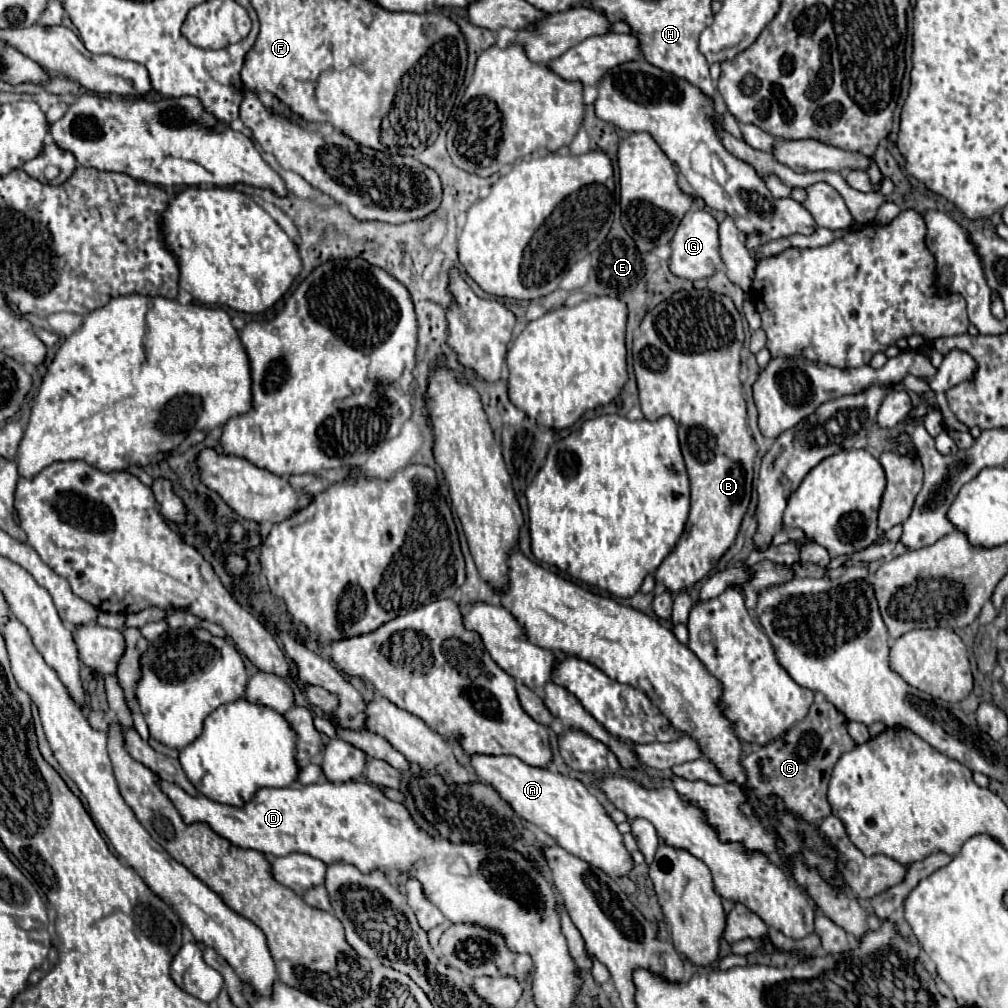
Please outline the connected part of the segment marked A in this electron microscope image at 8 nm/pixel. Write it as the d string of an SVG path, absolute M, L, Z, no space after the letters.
M471 757L471 765L477 777L493 785L501 797L513 807L513 811L527 823L539 827L543 833L551 835L559 847L571 855L587 861L589 865L605 871L609 877L627 877L633 869L633 859L623 845L623 835L619 833L615 821L607 815L603 805L597 801L589 789L573 777L553 773L549 769L537 769L525 765L517 757Z

